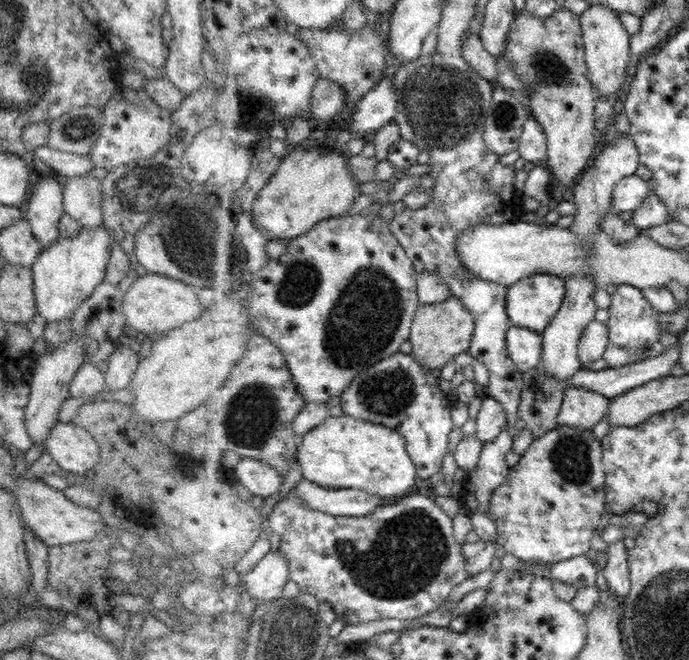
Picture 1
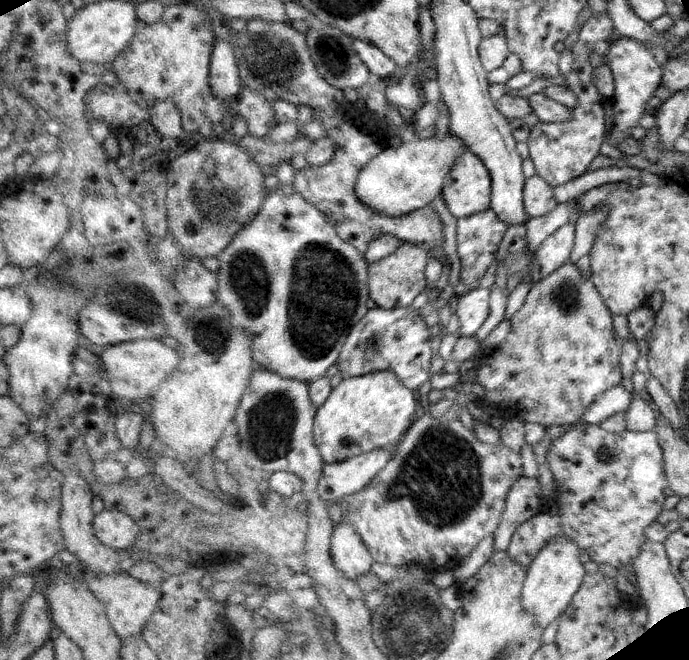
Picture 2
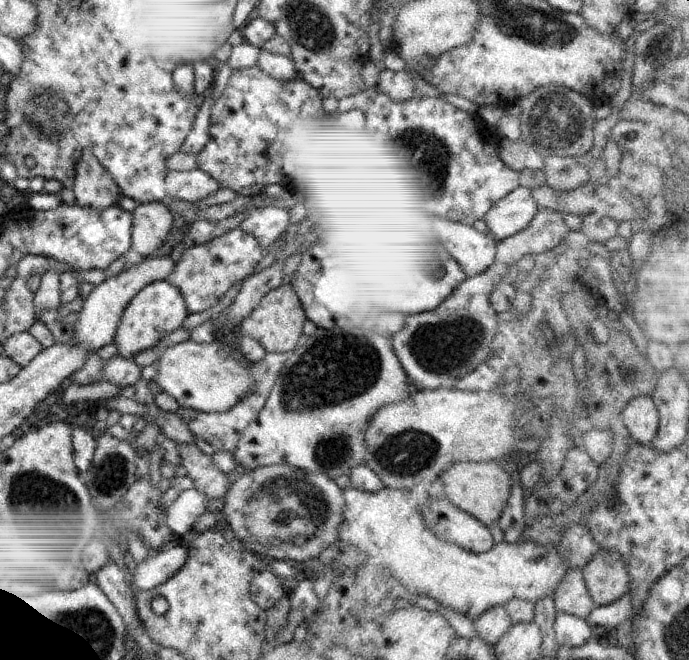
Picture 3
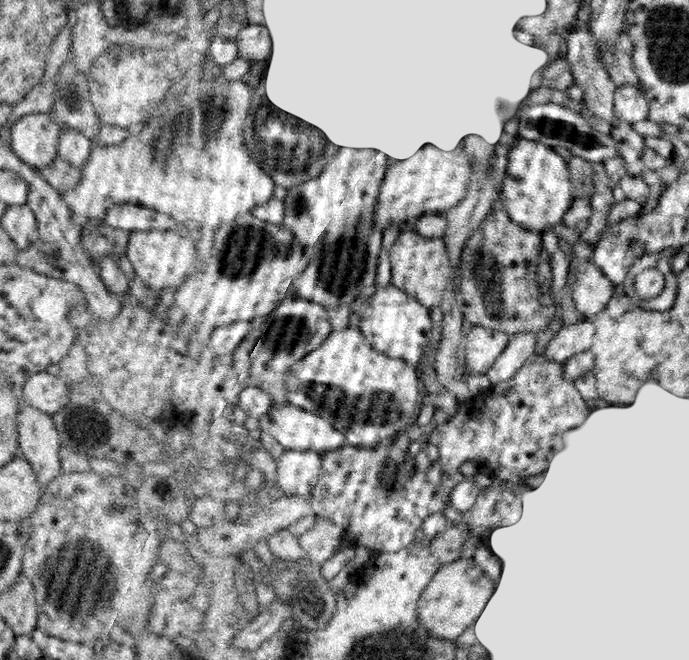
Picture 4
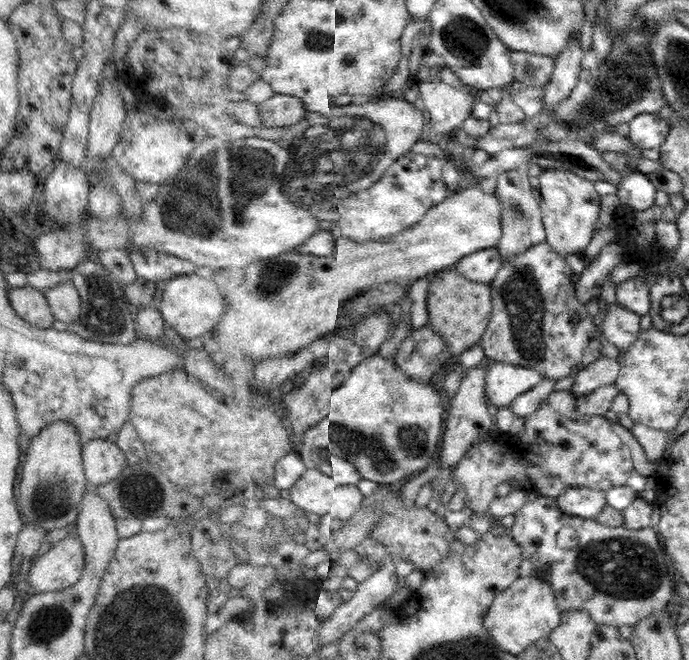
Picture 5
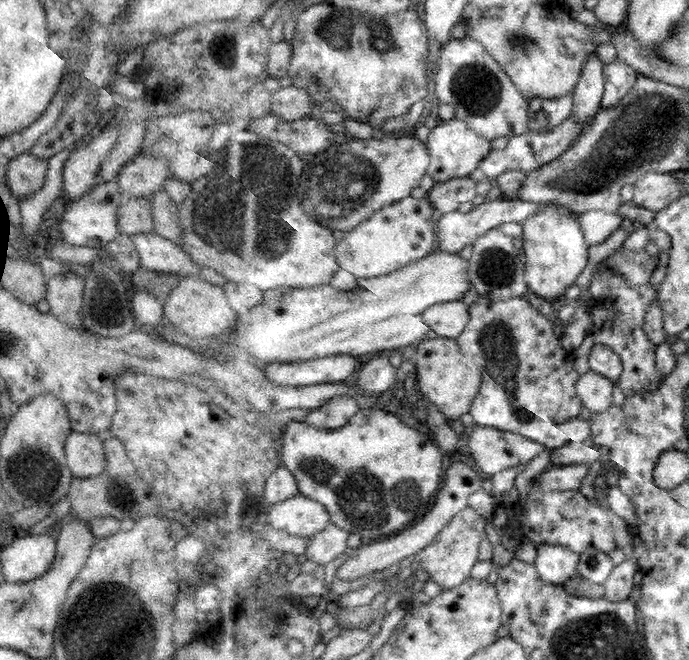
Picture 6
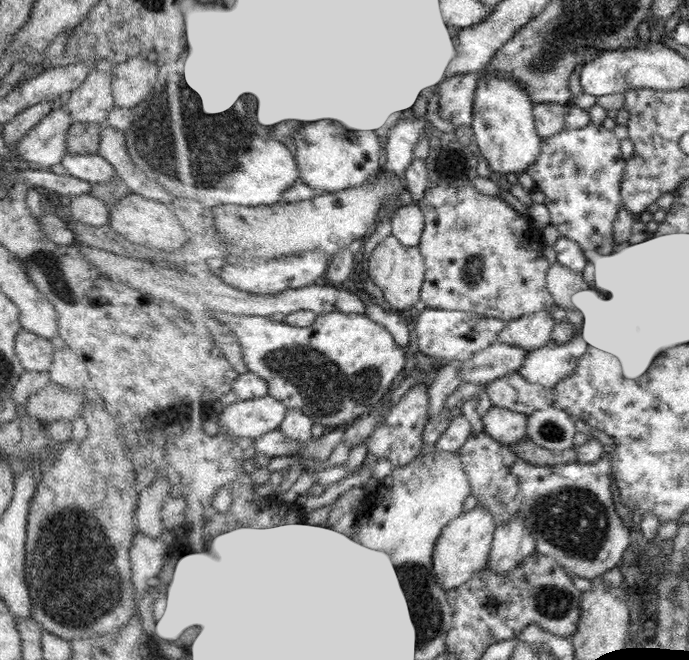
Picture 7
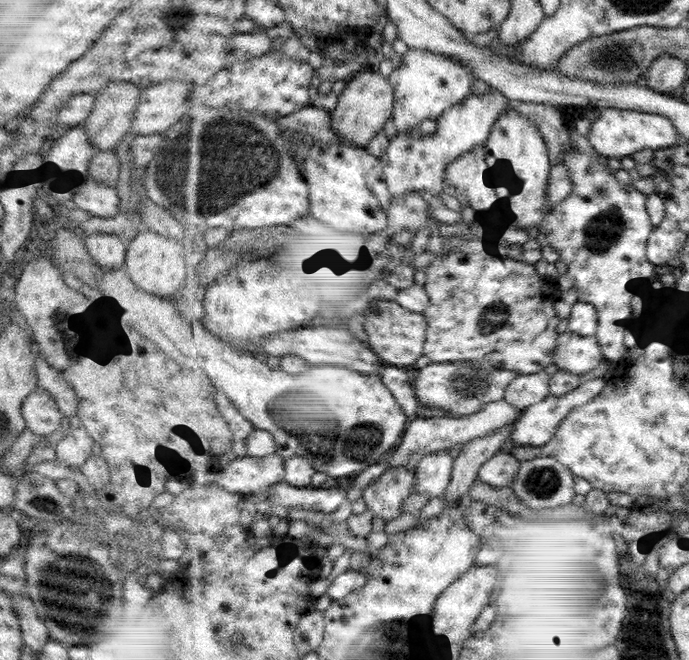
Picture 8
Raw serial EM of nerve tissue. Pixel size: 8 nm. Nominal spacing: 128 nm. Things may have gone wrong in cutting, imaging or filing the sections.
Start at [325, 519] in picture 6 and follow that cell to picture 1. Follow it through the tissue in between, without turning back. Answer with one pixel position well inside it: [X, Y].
[331, 502]

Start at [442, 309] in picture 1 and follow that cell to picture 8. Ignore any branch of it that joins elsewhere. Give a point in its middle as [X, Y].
[397, 332]

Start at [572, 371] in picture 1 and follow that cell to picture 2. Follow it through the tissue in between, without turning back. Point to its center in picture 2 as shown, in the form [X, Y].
[478, 121]

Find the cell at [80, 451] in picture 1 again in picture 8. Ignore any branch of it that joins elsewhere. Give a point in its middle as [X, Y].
[39, 412]

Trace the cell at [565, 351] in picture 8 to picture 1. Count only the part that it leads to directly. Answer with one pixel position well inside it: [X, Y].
[592, 347]

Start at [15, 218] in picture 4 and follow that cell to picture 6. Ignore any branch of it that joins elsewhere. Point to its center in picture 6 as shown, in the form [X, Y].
[64, 291]

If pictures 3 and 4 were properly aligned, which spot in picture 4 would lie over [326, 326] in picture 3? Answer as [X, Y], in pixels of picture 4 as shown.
[379, 287]

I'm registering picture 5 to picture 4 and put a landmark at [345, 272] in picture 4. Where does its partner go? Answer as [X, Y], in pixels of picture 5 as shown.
[378, 302]

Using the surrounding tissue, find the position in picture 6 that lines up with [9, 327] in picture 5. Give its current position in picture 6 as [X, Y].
[2, 304]

